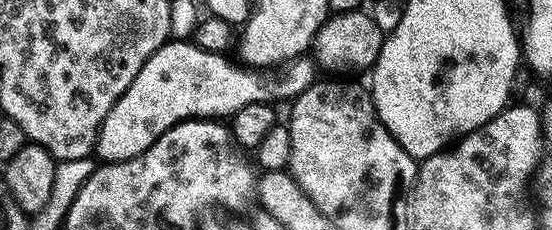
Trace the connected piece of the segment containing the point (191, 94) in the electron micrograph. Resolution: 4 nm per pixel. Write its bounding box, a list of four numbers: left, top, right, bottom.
[96,40,319,164]

